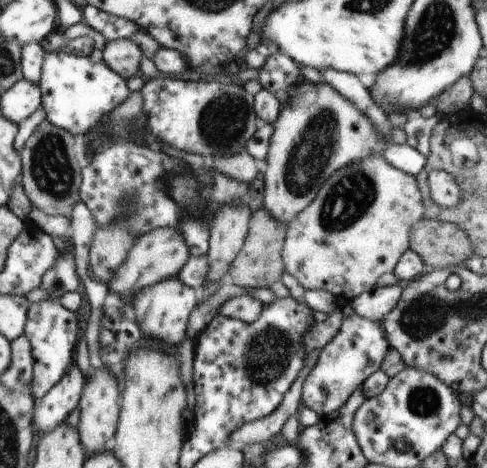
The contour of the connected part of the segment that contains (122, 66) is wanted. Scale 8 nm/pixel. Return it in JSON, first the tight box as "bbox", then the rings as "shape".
{"bbox":[102,38,142,80],"shape":[[[128,38],[110,40],[110,42],[106,42],[106,46],[102,50],[104,64],[112,72],[122,76],[124,80],[134,78],[134,76],[140,74],[140,70],[138,70],[140,56],[142,56],[142,50],[132,40],[128,40]]]}

